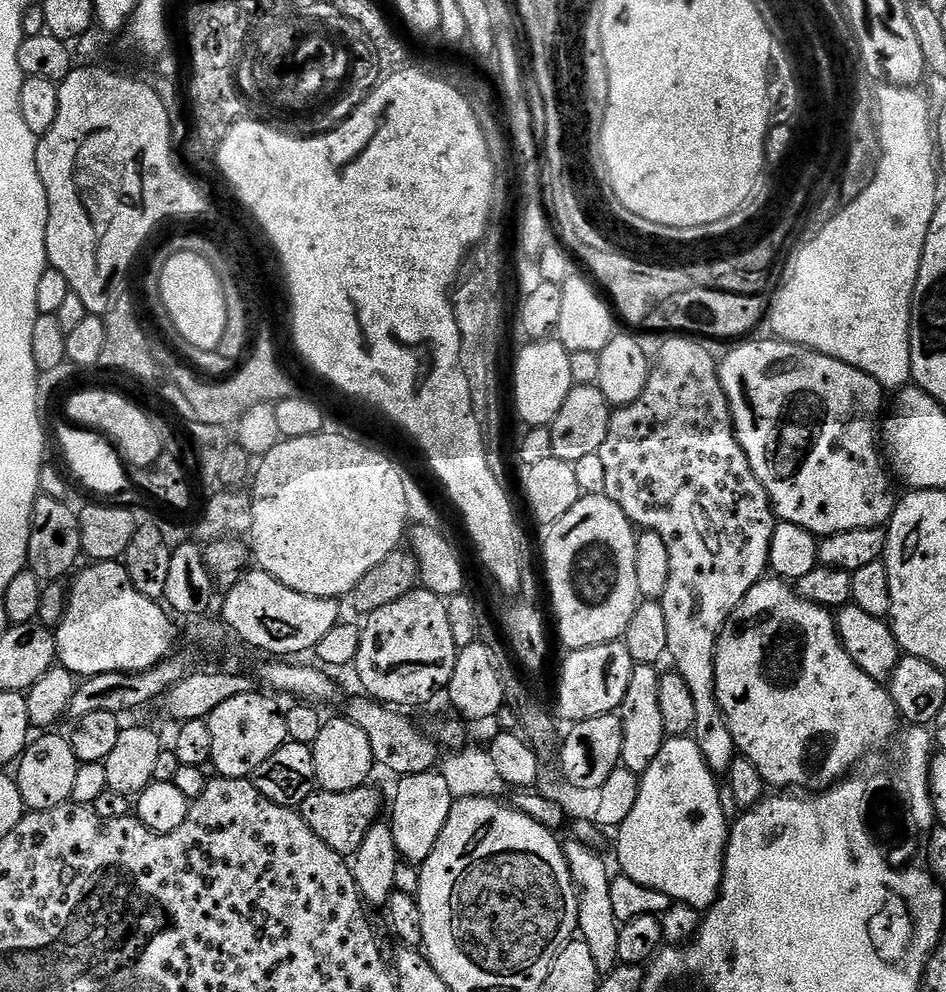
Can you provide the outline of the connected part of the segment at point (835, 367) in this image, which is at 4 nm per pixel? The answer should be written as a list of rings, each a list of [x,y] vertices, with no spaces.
[[[756,338],[745,339],[743,342],[732,346],[737,346],[737,348],[730,349],[725,354],[724,360],[722,356],[718,367],[722,390],[726,394],[730,406],[732,425],[736,427],[736,437],[742,446],[742,450],[746,450],[746,458],[750,462],[758,482],[762,482],[762,486],[768,491],[769,498],[772,499],[772,511],[783,523],[802,526],[802,530],[812,532],[817,538],[842,534],[846,530],[879,528],[887,525],[888,521],[892,519],[893,510],[896,509],[898,496],[897,493],[892,493],[893,477],[886,471],[885,461],[882,459],[882,448],[878,443],[878,429],[882,424],[880,407],[884,404],[885,389],[881,388],[878,382],[874,382],[874,378],[870,378],[870,374],[866,374],[846,362],[838,362],[838,358],[830,358],[826,354],[791,344],[785,340],[775,338],[767,338],[768,340],[752,339]]]

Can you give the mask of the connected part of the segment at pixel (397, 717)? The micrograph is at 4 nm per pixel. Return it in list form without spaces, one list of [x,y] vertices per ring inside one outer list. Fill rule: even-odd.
[[[359,695],[345,706],[343,715],[360,729],[366,730],[367,737],[370,739],[373,761],[379,767],[381,765],[398,778],[433,771],[437,767],[439,747],[429,735],[427,737],[406,717],[409,715],[373,700],[367,695]]]

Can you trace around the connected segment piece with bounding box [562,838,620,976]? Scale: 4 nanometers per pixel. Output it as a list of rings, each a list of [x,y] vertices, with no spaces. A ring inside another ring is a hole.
[[[569,838],[563,841],[564,857],[568,863],[568,869],[572,875],[572,882],[577,890],[579,902],[579,922],[577,931],[590,947],[593,955],[594,966],[602,976],[608,975],[619,964],[618,934],[620,923],[614,916],[614,904],[611,901],[610,886],[611,877],[608,872],[608,864],[595,851],[595,847],[589,846],[582,840]]]

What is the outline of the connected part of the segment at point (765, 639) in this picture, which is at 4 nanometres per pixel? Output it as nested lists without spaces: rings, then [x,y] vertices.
[[[779,578],[757,582],[726,622],[716,647],[716,697],[726,714],[730,734],[734,734],[737,753],[754,762],[765,785],[773,784],[776,790],[831,788],[869,753],[883,749],[880,747],[897,735],[896,727],[902,724],[892,693],[859,668],[845,650],[836,633],[835,615],[806,602],[791,583]]]

